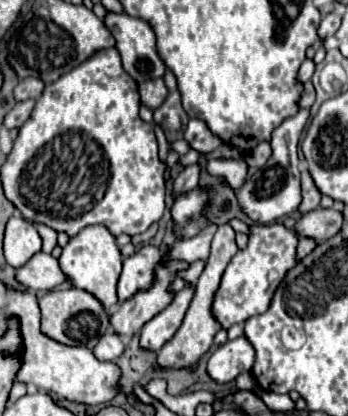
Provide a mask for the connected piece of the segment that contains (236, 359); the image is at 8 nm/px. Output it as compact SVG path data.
M242 334L236 340L228 340L208 360L208 374L224 384L234 380L240 372L250 372L254 366L254 346Z

